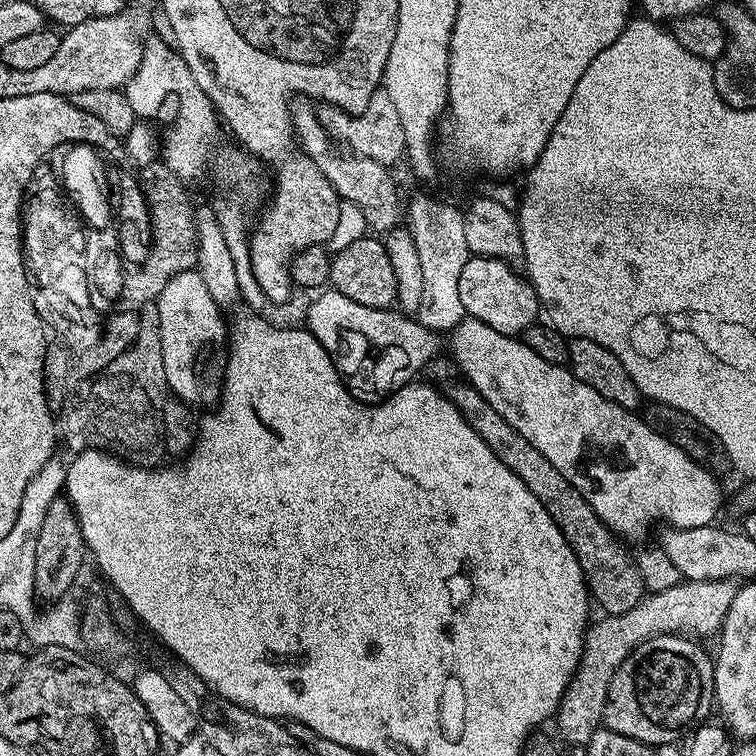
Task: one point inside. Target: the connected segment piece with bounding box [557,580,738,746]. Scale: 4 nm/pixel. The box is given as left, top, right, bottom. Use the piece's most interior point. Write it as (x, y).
(693, 608)

